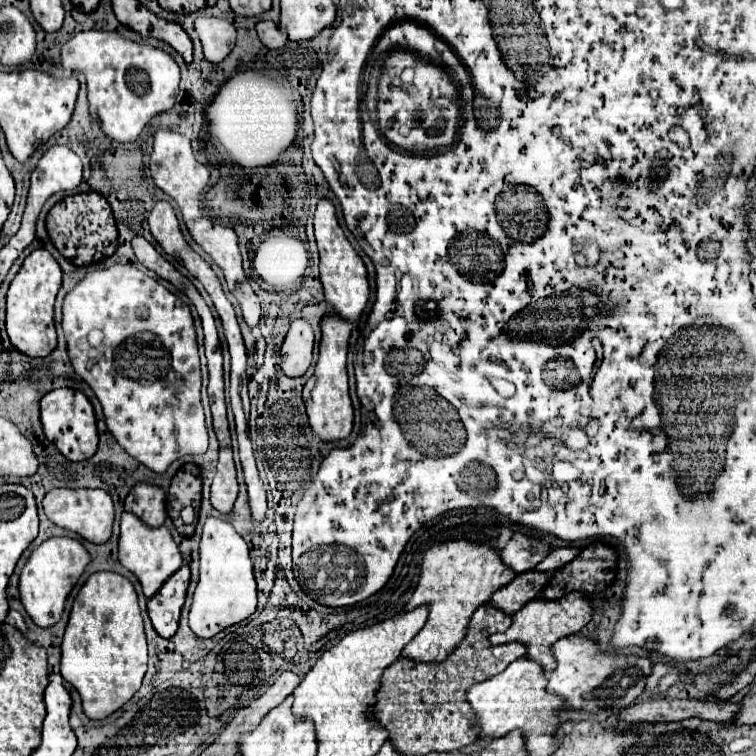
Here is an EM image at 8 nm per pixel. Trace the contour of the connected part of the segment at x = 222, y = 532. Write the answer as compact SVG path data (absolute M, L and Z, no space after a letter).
M210 517L200 541L200 581L190 609L190 629L198 637L214 637L222 629L248 619L256 611L256 581L246 541L222 519Z

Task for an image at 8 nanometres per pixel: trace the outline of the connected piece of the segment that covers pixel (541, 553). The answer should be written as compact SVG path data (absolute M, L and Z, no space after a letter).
M518 531L510 539L510 543L502 549L502 559L508 567L516 569L516 573L524 573L534 569L548 553L550 553L548 543L542 543Z

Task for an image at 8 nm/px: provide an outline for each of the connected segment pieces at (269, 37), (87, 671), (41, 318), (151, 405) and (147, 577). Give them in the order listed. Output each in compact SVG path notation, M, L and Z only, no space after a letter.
M260 21L260 23L256 23L256 31L258 31L260 41L268 49L280 49L288 41L288 37L282 31L278 31L278 27L274 25L274 21Z
M110 571L90 575L74 599L60 659L60 673L78 689L84 713L90 719L106 719L130 701L142 685L146 661L146 635L132 583Z
M32 251L12 281L6 297L6 329L12 345L26 353L28 357L46 357L56 347L56 329L54 329L54 299L62 283L62 271L58 261L46 251Z
M112 265L88 273L62 305L62 329L74 371L96 393L108 431L118 445L154 473L164 473L184 455L200 455L208 449L208 431L200 401L202 375L192 313L178 305L176 295L136 267Z
M122 513L122 523L120 523L120 543L118 543L118 557L120 563L132 571L138 581L142 583L144 595L150 599L156 595L156 591L164 585L164 581L182 567L182 555L178 545L174 543L170 531L162 527L148 527L144 525L136 515L132 513Z

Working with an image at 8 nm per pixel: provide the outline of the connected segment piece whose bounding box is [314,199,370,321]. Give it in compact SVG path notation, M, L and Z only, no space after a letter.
M330 199L318 201L316 215L314 215L314 233L316 233L318 251L320 251L320 281L324 285L326 301L338 311L340 317L348 321L356 321L360 313L364 311L368 303L368 293L370 293L366 267L364 267L364 261L348 243L348 239L344 237L344 231L336 217L334 203Z

